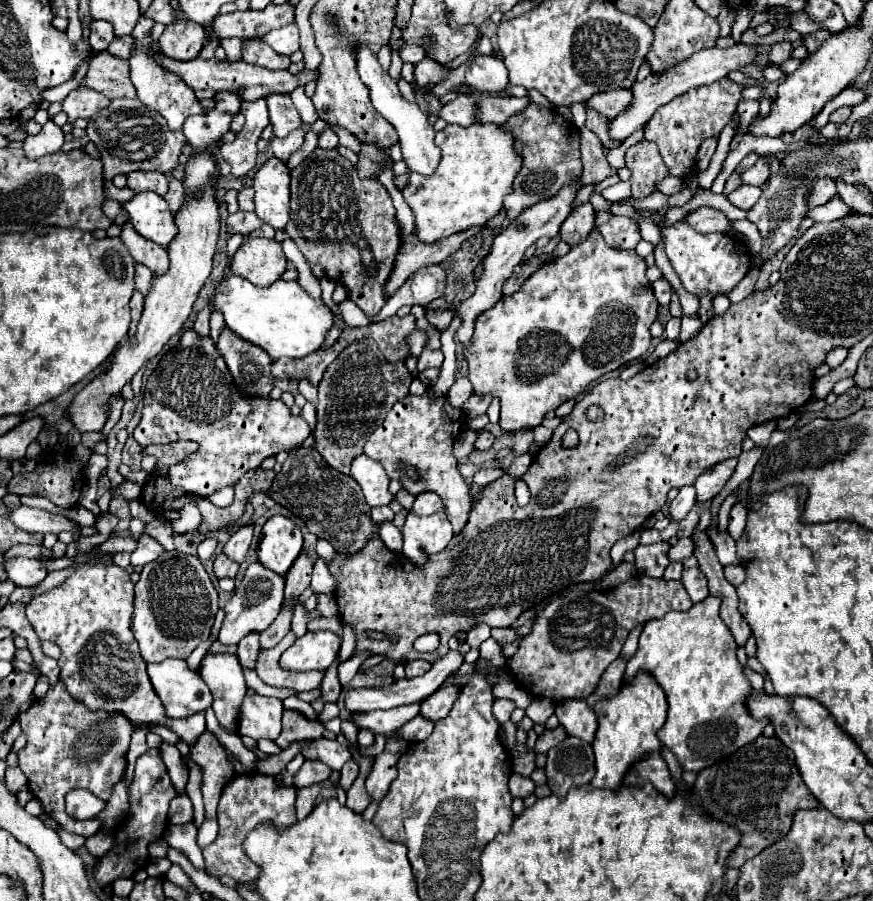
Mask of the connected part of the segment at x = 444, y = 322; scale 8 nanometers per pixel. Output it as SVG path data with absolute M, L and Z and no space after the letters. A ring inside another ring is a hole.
M427 309L426 318L428 318L428 322L430 322L436 330L444 332L444 330L450 326L450 322L452 322L452 311L450 309L444 309L444 311Z

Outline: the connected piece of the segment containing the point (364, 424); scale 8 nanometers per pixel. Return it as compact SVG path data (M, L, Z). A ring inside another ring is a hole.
M368 340L352 342L346 346L338 358L326 368L324 378L318 386L318 406L316 406L316 428L314 448L320 456L338 472L348 474L350 462L362 454L366 436L380 426L392 404L408 394L412 374L404 368L404 362L386 362L378 346Z

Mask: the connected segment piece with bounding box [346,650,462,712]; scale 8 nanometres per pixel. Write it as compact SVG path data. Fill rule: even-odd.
M448 652L444 658L436 660L432 664L432 668L424 674L424 676L416 676L416 678L404 678L404 680L394 680L390 686L382 686L382 688L362 688L362 690L352 690L346 696L346 708L352 712L370 712L370 710L390 710L396 706L404 706L404 704L414 704L420 702L424 698L428 698L430 694L434 694L448 678L450 672L458 670L462 664L462 654L460 652Z

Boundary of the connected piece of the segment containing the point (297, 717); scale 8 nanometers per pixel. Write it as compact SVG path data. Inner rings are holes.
M284 710L282 734L280 738L276 738L276 744L283 750L294 740L320 740L324 738L324 730L326 726L320 720L310 720L296 710Z

